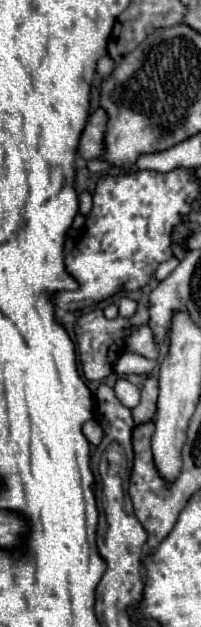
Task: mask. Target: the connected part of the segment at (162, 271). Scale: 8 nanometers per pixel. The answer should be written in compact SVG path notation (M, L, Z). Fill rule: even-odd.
M171 257L171 259L167 259L167 261L163 261L159 267L157 267L157 271L155 271L155 277L157 277L157 281L161 281L161 279L165 279L175 267L179 265L179 261L177 261L177 257Z

